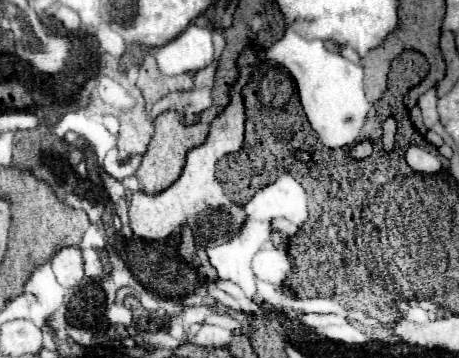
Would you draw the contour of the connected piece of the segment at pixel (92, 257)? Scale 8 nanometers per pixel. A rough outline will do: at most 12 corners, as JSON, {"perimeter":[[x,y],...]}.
{"perimeter":[[84,250],[86,274],[92,278],[102,276],[98,252]]}

